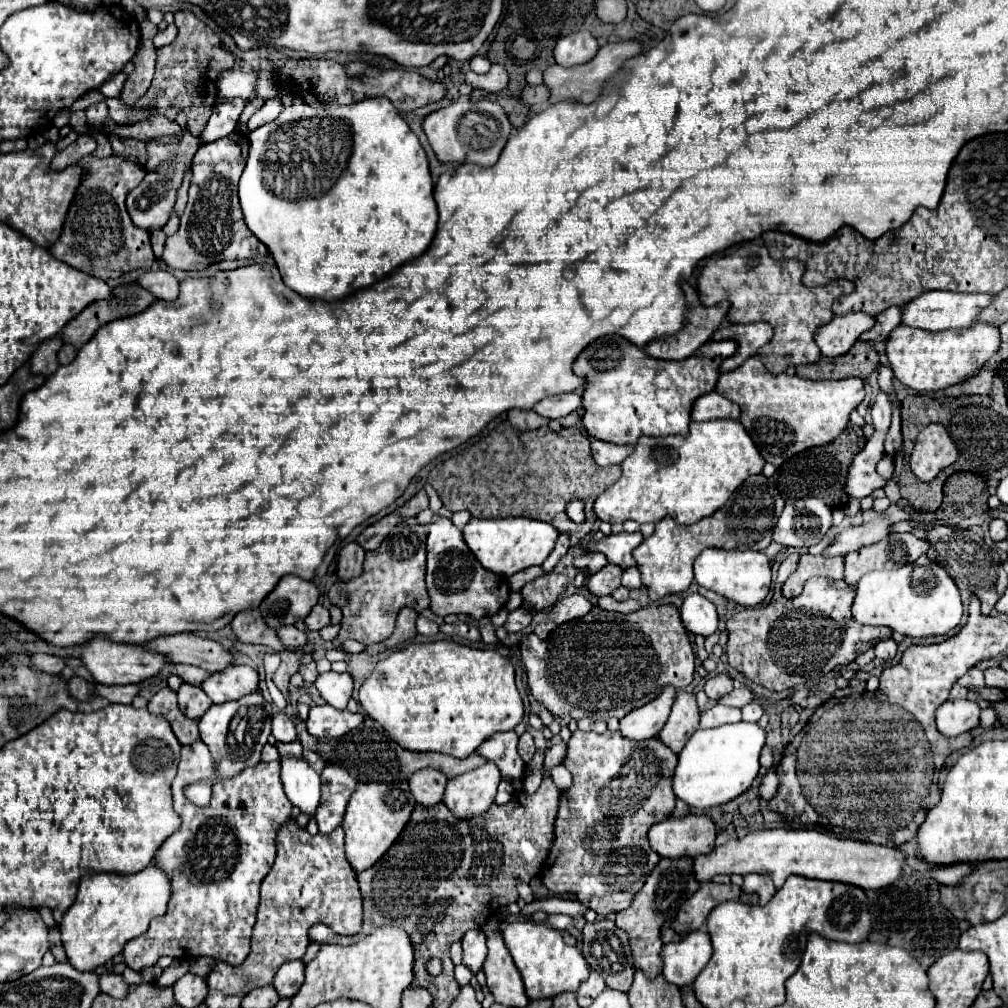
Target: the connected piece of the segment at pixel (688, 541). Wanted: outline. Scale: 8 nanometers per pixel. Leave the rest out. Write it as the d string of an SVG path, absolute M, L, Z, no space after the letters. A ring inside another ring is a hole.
M763 474L749 476L715 514L695 522L695 524L677 524L673 518L665 516L655 524L655 532L645 538L635 550L633 558L641 570L643 584L649 588L649 596L659 600L667 594L683 592L693 580L693 560L707 548L727 548L727 550L765 550L773 538L773 526L785 506L775 482Z

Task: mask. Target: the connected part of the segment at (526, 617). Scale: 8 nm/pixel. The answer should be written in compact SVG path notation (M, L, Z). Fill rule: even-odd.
M517 608L515 612L509 612L503 628L507 632L523 632L529 624L531 624L531 612L525 608Z

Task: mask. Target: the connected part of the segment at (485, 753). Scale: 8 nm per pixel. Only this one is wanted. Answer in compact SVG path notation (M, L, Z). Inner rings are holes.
M513 730L499 732L499 734L493 734L483 746L477 748L477 754L495 762L499 766L501 774L507 776L513 786L517 786L517 782L521 782L521 776L525 770L525 762L521 760L521 756L517 752L517 740L519 740L519 736Z

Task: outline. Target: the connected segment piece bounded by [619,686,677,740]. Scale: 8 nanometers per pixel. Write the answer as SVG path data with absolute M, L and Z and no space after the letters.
M665 686L665 690L661 690L661 694L653 698L653 702L631 710L621 720L621 734L631 740L647 740L651 736L657 736L669 718L675 694L677 690L673 686Z

